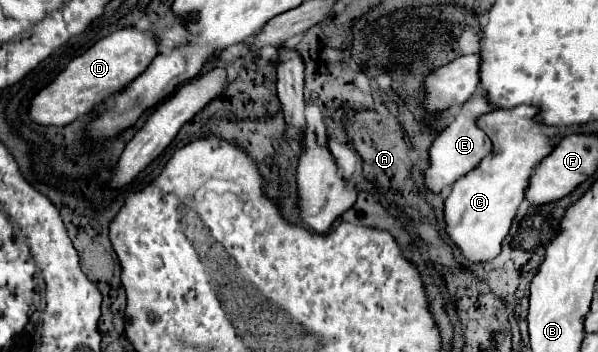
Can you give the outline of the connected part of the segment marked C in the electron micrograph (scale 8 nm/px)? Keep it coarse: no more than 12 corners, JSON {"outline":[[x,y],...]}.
{"outline":[[535,107],[489,111],[493,151],[455,181],[445,233],[487,263],[553,147]]}

